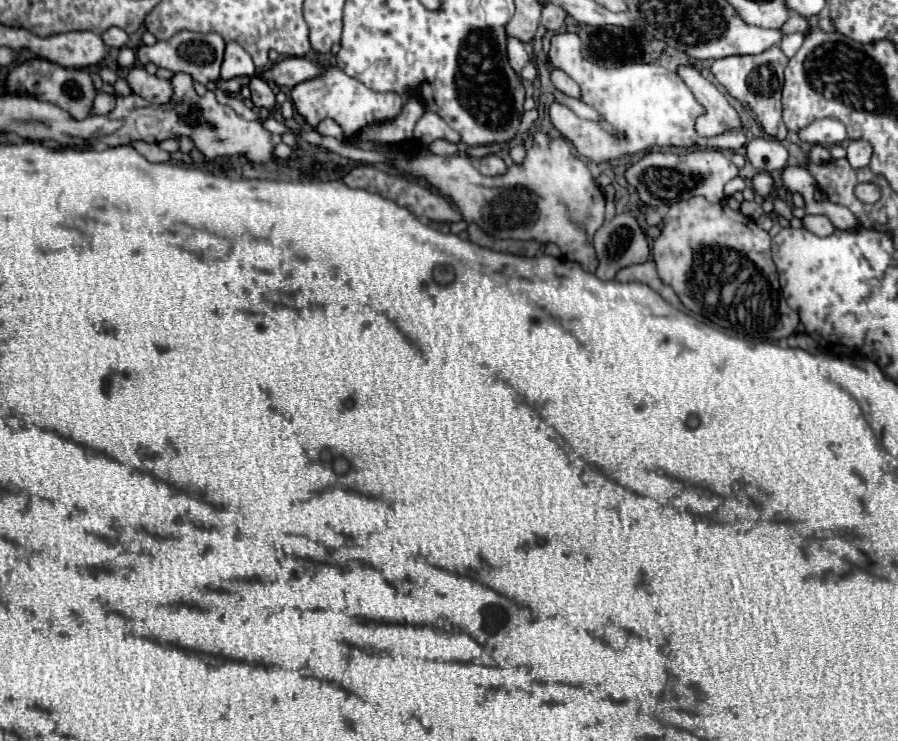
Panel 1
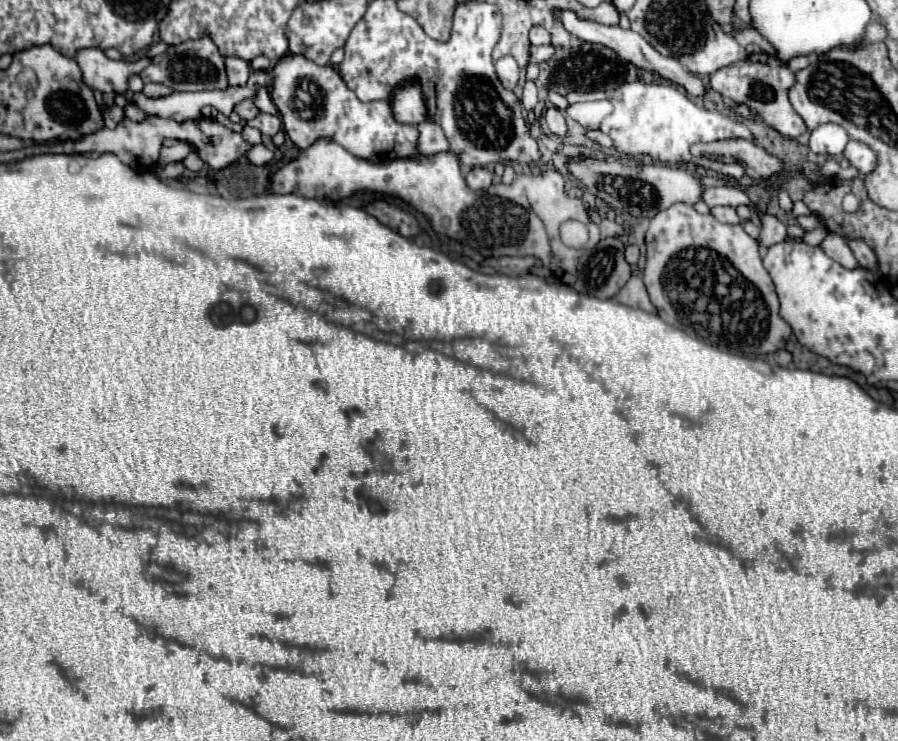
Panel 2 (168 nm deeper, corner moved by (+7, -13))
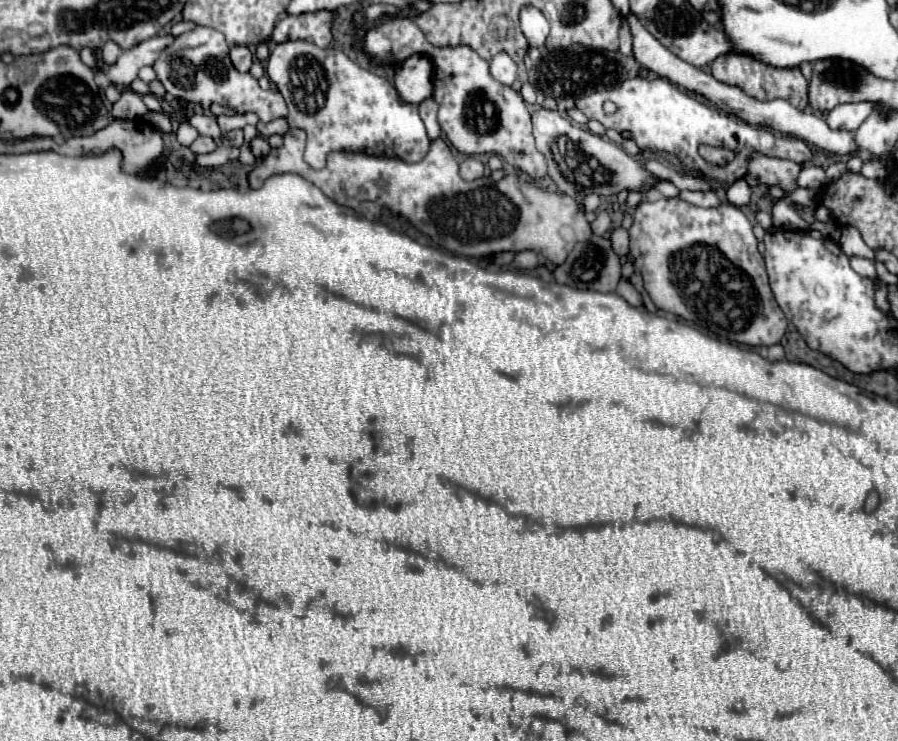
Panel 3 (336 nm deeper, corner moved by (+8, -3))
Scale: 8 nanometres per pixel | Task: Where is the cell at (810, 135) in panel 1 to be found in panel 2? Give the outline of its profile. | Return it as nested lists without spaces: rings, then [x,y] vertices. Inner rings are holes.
[[[825,123],[825,125],[819,125],[811,133],[809,147],[815,153],[837,157],[837,155],[843,153],[847,141],[849,141],[849,135],[847,135],[847,131],[841,125],[837,125],[837,123]]]

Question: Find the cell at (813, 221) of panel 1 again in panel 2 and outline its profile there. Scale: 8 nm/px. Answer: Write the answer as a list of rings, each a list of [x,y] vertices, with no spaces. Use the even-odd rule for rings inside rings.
[[[835,233],[827,235],[827,239],[821,243],[821,249],[829,257],[833,257],[837,263],[841,263],[845,269],[857,269],[859,267],[857,259],[855,259],[853,251],[849,249],[849,245],[845,243],[845,239],[839,237],[839,235],[835,235]]]

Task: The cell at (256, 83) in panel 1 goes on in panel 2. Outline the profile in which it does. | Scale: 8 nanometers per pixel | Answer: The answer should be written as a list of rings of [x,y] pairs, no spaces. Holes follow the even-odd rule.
[[[261,113],[257,119],[249,121],[247,125],[259,129],[263,135],[273,137],[277,131],[281,131],[281,119],[277,115],[269,115],[269,113]]]

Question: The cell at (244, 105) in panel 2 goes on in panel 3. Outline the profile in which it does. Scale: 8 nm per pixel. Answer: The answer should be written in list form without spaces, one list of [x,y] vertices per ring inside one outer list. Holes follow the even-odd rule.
[[[196,27],[168,45],[160,59],[152,65],[156,77],[166,87],[168,95],[174,99],[184,99],[190,103],[200,103],[202,107],[210,107],[210,103],[220,103],[224,107],[232,107],[238,113],[256,113],[260,121],[272,121],[276,117],[284,117],[288,113],[282,95],[276,89],[262,89],[258,81],[248,73],[238,73],[228,57],[228,45],[224,35],[212,27]]]

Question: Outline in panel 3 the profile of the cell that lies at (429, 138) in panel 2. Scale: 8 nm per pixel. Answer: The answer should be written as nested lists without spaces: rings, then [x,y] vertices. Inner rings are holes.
[[[432,97],[426,99],[426,101],[422,101],[422,103],[418,105],[418,109],[420,109],[420,117],[422,117],[424,125],[426,125],[426,131],[428,131],[430,141],[432,141],[432,139],[438,139],[442,131],[440,131],[438,119],[436,119],[436,111],[438,111],[438,107],[436,107],[436,103],[432,101]]]

